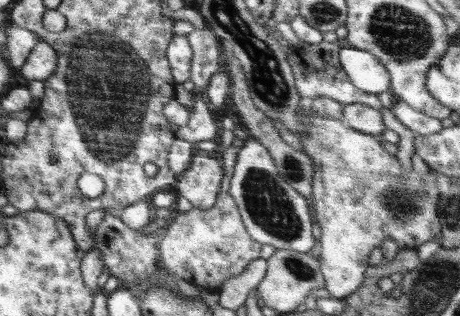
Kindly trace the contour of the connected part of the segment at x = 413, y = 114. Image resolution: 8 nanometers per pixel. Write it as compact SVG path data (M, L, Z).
M394 98L394 104L391 107L392 114L400 124L404 124L408 130L420 135L429 135L442 130L441 120L438 117L431 117L408 105L404 100Z

